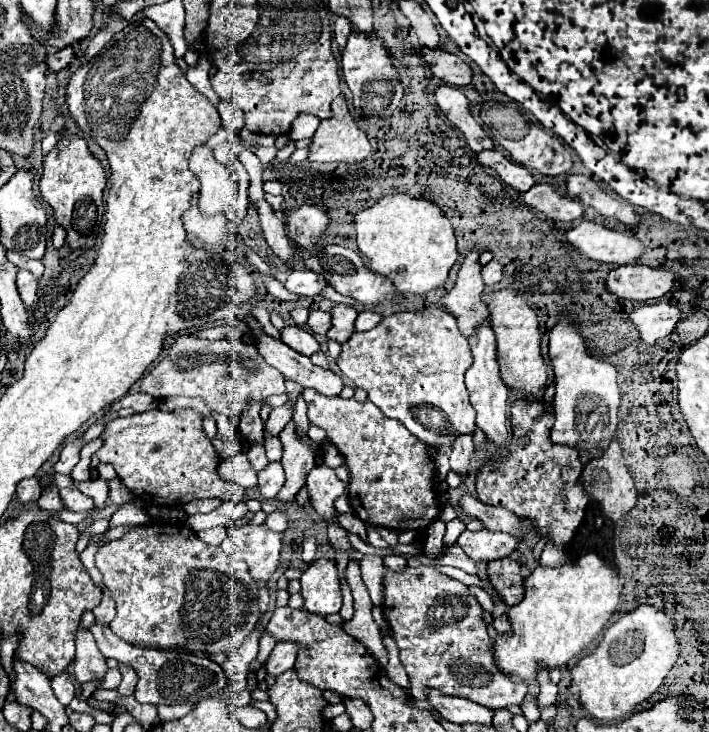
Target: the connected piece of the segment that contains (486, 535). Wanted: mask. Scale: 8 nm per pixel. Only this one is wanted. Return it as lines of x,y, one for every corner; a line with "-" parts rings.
465,530
457,544
463,548
463,552
473,560
473,562
491,562
509,556
517,540
511,534
505,532
491,532
491,530
479,530
479,532
469,532

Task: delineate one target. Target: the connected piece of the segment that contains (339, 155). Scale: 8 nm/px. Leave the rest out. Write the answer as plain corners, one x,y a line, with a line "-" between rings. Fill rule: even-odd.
345,96
331,104
333,118
321,120
311,144
309,160
315,162
363,162
371,152
367,134
355,124

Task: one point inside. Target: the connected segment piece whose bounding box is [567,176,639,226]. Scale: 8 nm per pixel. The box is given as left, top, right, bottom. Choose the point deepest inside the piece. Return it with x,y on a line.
584,189

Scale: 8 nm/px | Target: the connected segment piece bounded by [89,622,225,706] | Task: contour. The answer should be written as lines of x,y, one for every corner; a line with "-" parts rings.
93,622
89,628
97,640
99,650
107,658
115,658
117,662
125,662
133,666
133,670
139,674
139,682
135,688
137,702
147,704
183,704
183,702
195,702
201,700
213,692
219,692
225,686
225,672
219,664
209,660
207,656
193,656
183,652
167,652
167,650
153,650
153,648
137,648
121,638
113,636
111,628
107,624

